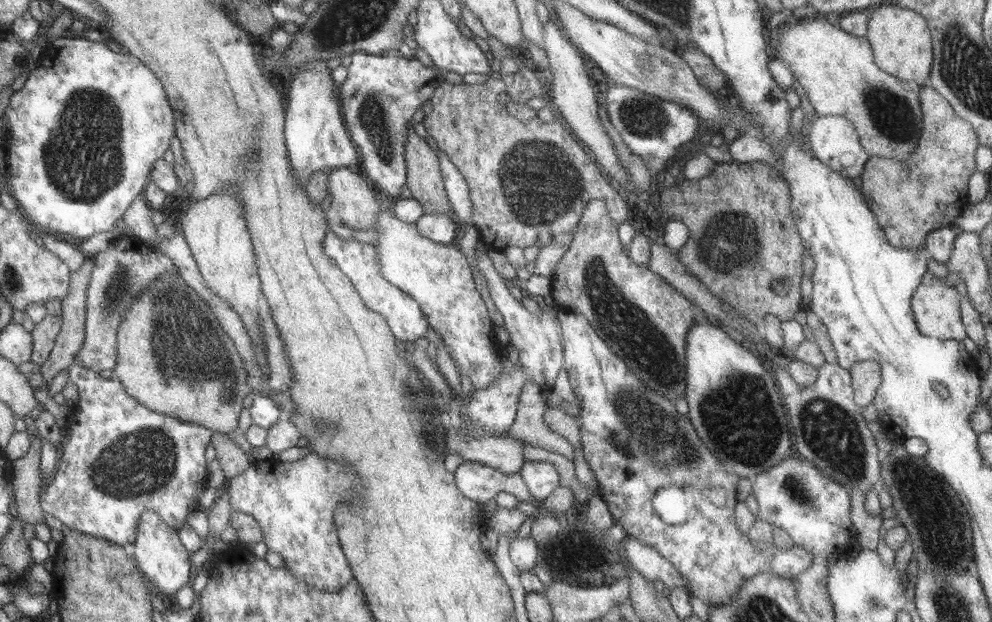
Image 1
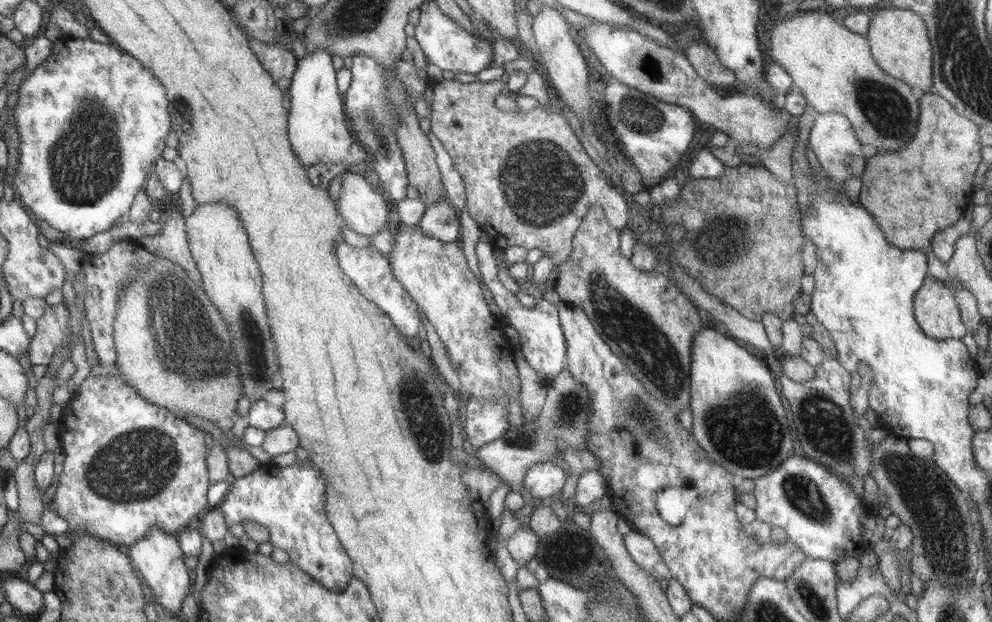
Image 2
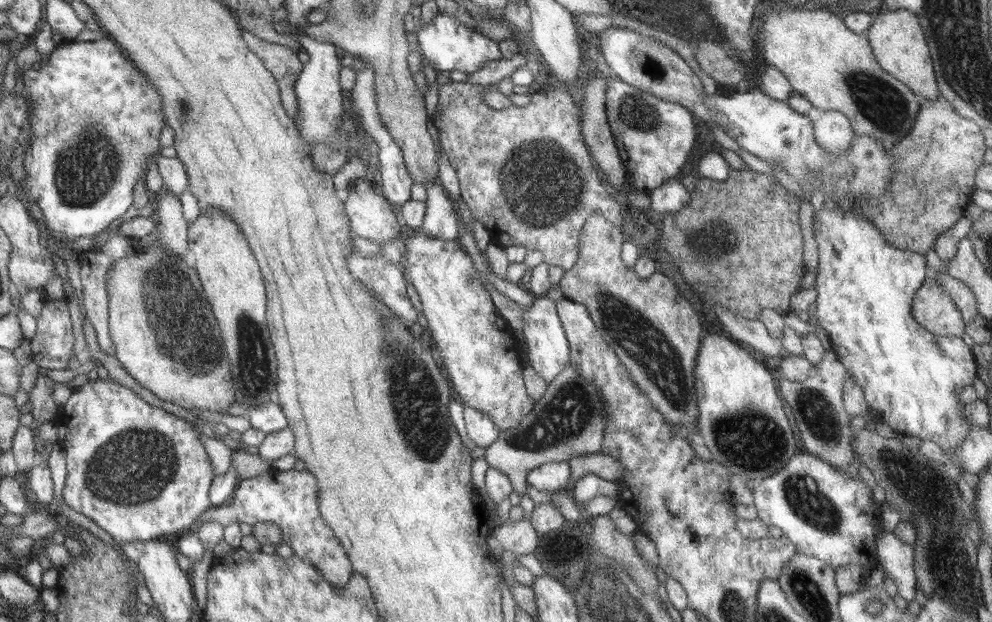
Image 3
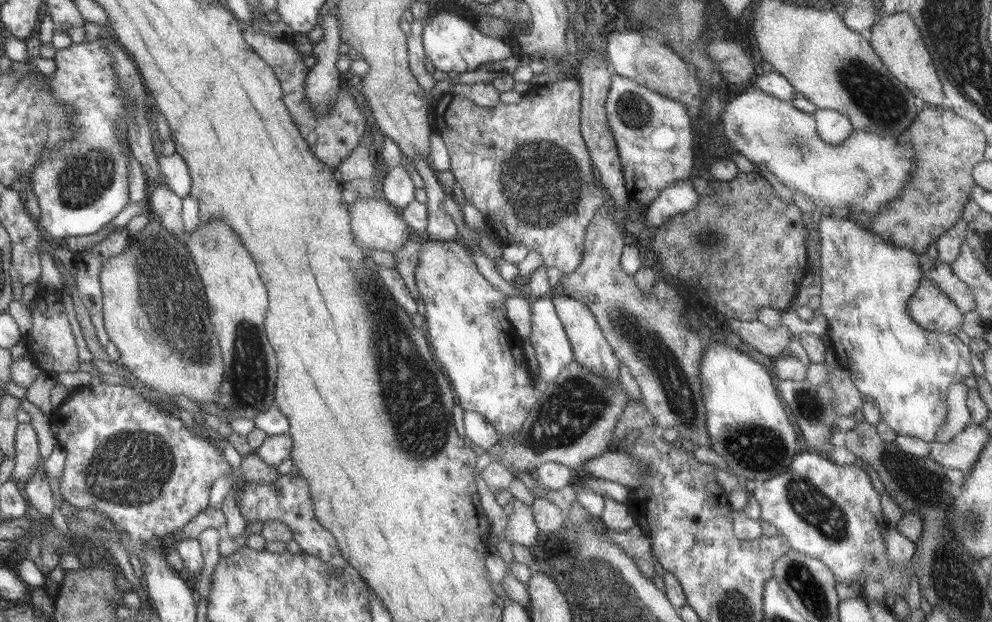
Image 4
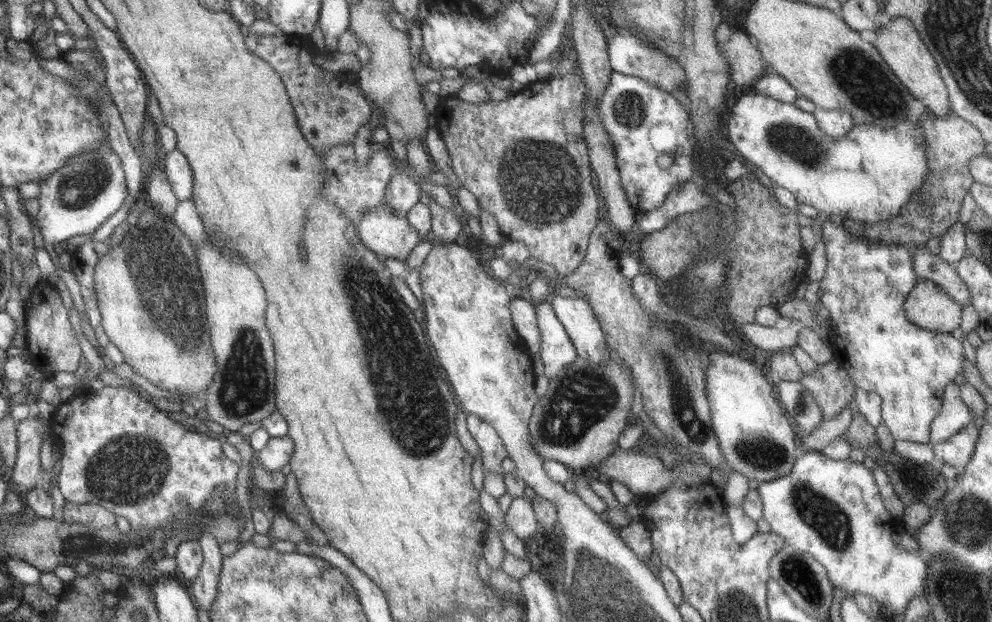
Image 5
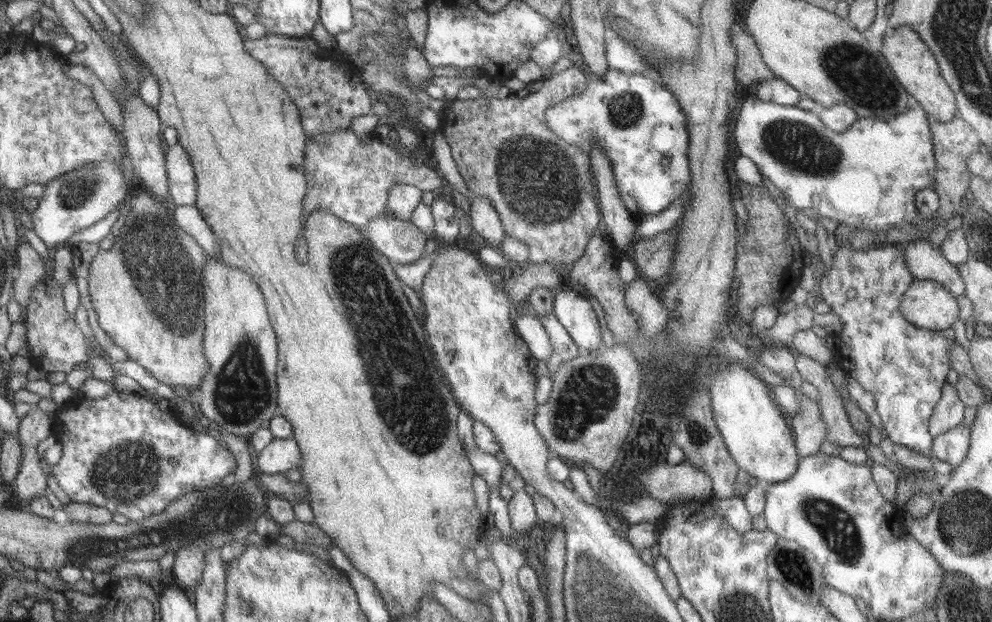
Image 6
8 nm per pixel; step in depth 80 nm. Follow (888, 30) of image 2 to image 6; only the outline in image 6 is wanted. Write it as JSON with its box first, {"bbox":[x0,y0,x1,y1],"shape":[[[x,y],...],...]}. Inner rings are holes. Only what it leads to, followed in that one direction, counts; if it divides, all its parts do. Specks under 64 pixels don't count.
{"bbox":[879,26,958,122],"shape":[[[898,26],[891,33],[888,32],[883,38],[879,51],[894,70],[896,79],[900,80],[900,84],[906,88],[906,92],[919,102],[929,117],[933,117],[939,122],[950,122],[957,117],[958,109],[956,109],[954,92],[940,74],[939,64],[933,52],[911,26]]]}

